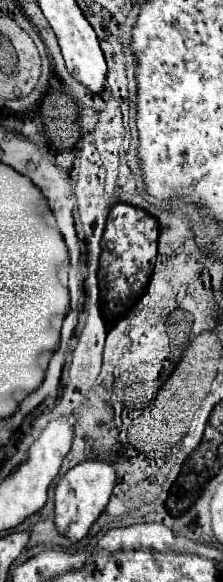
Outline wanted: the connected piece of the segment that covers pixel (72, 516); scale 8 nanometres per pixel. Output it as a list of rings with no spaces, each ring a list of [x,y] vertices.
[[[86,460],[74,466],[72,470],[68,470],[54,490],[54,522],[58,532],[68,536],[72,542],[82,540],[88,534],[90,526],[106,508],[112,496],[112,490],[116,486],[116,480],[118,480],[118,474],[114,466],[102,460]]]

